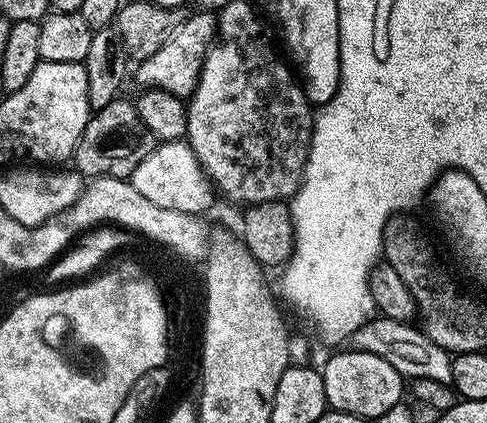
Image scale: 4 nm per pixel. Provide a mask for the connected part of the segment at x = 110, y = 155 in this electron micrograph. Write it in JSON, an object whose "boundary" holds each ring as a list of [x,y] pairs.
{"boundary":[[[115,100],[95,111],[89,117],[86,128],[76,145],[74,169],[84,175],[85,179],[123,178],[127,179],[142,160],[152,151],[154,137],[144,126],[131,101]]]}

